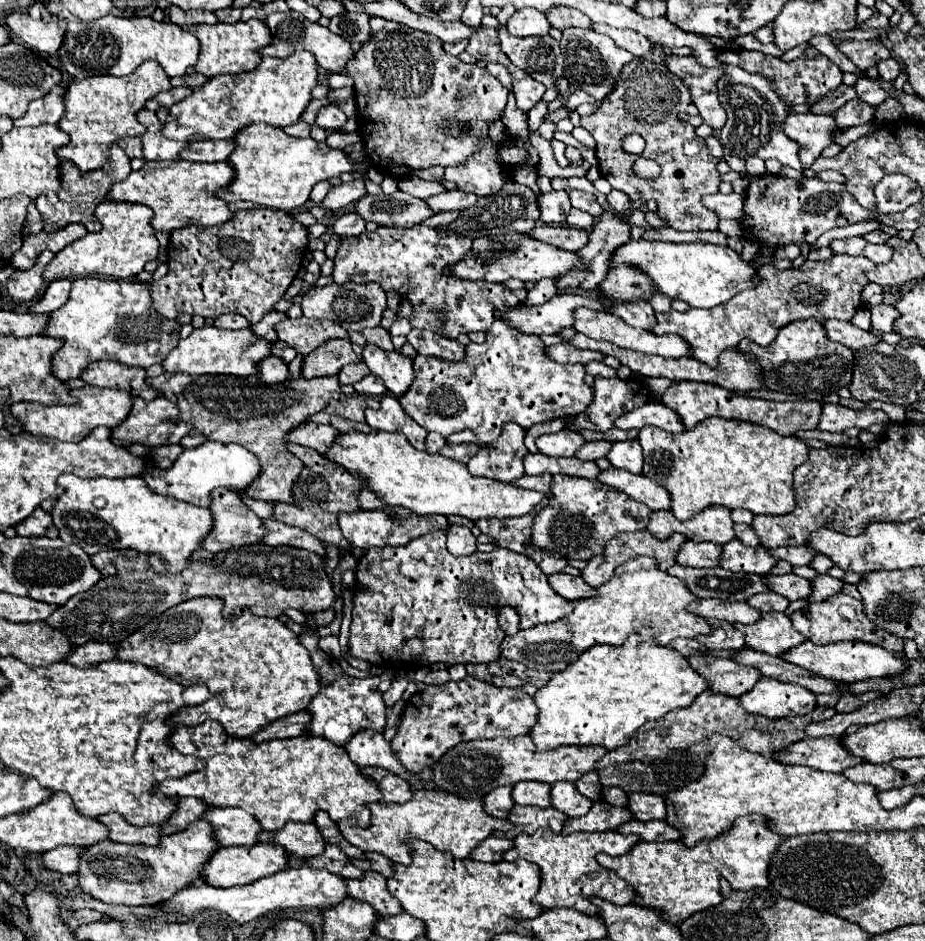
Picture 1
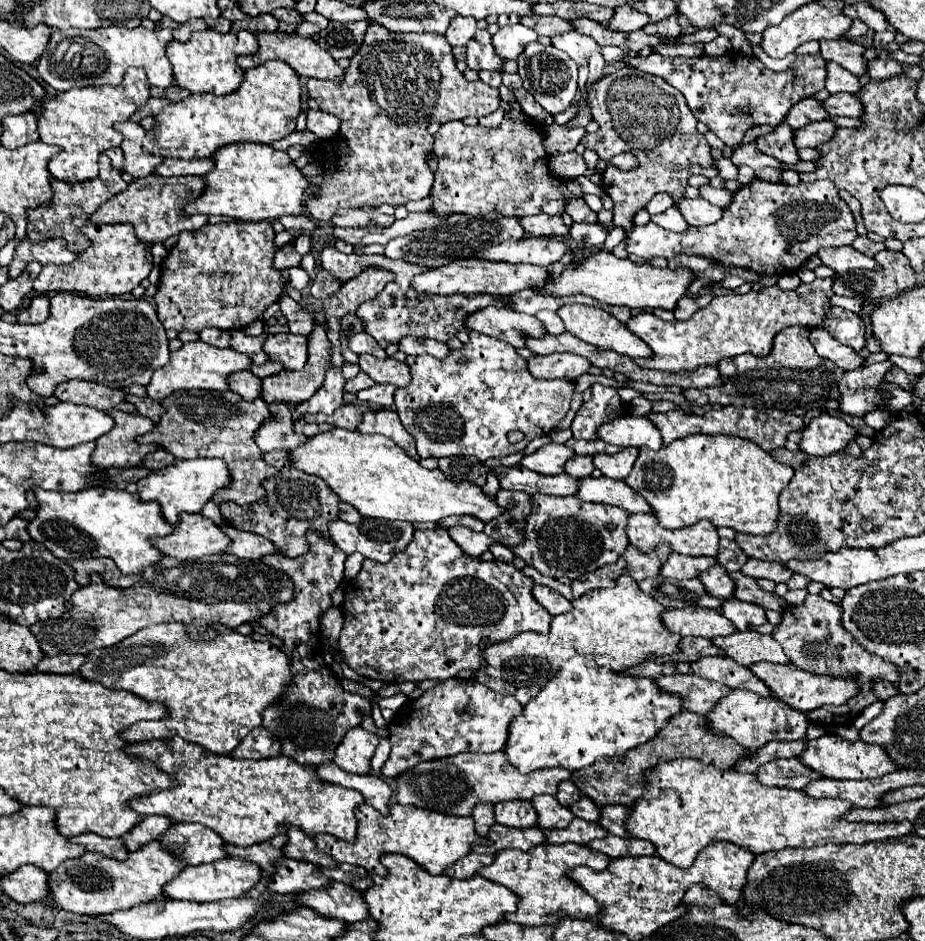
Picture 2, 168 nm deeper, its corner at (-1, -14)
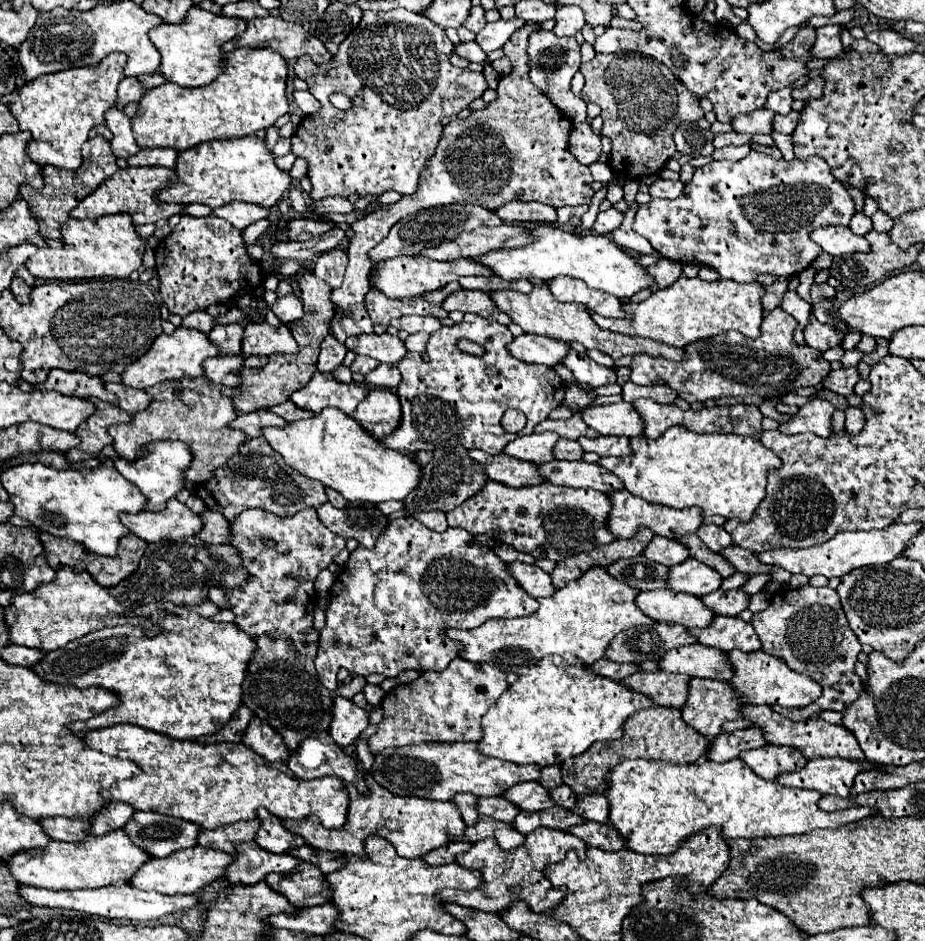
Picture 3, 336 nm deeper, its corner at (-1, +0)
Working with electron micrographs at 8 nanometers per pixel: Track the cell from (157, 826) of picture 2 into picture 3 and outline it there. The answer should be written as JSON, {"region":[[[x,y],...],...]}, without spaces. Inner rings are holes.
{"region":[[[110,803],[102,813],[98,813],[98,817],[92,819],[92,833],[94,835],[106,835],[114,829],[122,829],[132,817],[134,817],[134,809],[130,805],[122,805],[122,803]]]}

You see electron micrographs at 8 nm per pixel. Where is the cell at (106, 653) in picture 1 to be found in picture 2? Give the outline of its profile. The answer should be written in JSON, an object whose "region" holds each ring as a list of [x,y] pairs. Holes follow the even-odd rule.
{"region":[[[58,655],[58,657],[44,657],[40,659],[36,671],[40,673],[72,673],[78,671],[82,661],[82,655]]]}

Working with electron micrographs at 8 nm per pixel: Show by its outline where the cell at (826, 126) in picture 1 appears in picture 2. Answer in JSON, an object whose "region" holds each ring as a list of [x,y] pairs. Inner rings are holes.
{"region":[[[780,123],[772,133],[758,137],[756,147],[758,147],[758,151],[776,157],[782,163],[796,165],[796,161],[798,161],[796,147],[792,143],[792,129],[786,123]]]}

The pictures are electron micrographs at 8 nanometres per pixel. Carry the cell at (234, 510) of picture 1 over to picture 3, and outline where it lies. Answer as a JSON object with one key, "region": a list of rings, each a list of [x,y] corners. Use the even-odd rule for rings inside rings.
{"region":[[[170,501],[164,511],[160,513],[150,513],[142,511],[136,515],[122,513],[122,521],[130,531],[138,537],[142,537],[148,543],[156,543],[162,539],[184,539],[184,537],[194,537],[202,531],[202,519],[200,515],[192,513],[184,503],[180,501]]]}

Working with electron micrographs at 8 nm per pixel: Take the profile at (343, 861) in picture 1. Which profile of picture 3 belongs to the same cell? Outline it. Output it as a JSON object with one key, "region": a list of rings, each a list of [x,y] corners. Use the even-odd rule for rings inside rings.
{"region":[[[256,841],[236,843],[238,855],[234,857],[234,865],[230,865],[228,881],[254,885],[266,879],[268,873],[292,873],[302,861],[294,855],[276,855],[262,849]]]}

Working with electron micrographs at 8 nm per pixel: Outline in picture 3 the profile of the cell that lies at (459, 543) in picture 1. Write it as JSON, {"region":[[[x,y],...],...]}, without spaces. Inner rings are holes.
{"region":[[[488,481],[474,497],[448,511],[446,519],[450,527],[462,527],[472,535],[486,535],[494,541],[508,543],[536,559],[560,563],[572,555],[592,551],[616,539],[608,529],[610,511],[610,497],[594,489],[558,487],[548,481],[514,489],[498,481]]]}

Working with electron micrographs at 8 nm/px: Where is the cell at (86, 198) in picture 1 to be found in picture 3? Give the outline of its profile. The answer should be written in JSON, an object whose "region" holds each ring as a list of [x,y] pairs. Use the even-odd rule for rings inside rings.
{"region":[[[98,135],[98,137],[86,141],[86,145],[84,145],[84,163],[82,163],[80,169],[76,169],[76,171],[64,171],[64,169],[56,169],[56,167],[44,167],[42,169],[44,183],[46,183],[44,189],[36,191],[30,185],[28,187],[22,185],[20,193],[28,201],[28,205],[30,205],[32,215],[34,215],[36,221],[48,225],[50,229],[60,229],[66,223],[66,219],[70,217],[70,211],[82,201],[82,197],[88,195],[88,193],[92,193],[100,183],[104,183],[116,171],[118,171],[116,155],[112,153],[110,143],[104,137]]]}

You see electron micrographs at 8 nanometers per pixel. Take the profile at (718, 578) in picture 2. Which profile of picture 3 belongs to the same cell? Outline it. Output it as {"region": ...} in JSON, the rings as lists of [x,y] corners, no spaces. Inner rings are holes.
{"region":[[[686,559],[680,565],[670,567],[670,589],[694,593],[698,597],[704,597],[706,593],[712,593],[720,589],[722,575],[710,565],[702,565],[700,561]]]}

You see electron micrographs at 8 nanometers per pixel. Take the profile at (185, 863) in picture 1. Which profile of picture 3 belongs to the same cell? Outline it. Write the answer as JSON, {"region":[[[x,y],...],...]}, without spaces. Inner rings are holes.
{"region":[[[124,829],[114,833],[106,833],[102,837],[88,837],[84,843],[68,843],[68,841],[52,841],[44,851],[42,849],[28,849],[10,857],[10,871],[14,879],[24,885],[44,887],[52,891],[64,889],[96,889],[108,885],[122,885],[128,883],[136,871],[148,863],[152,855],[132,843],[130,835]]]}

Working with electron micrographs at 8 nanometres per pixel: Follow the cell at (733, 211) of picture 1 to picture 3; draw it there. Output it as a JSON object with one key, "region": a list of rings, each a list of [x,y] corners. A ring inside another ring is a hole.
{"region":[[[656,179],[650,185],[650,195],[652,197],[660,197],[660,199],[676,199],[684,189],[682,181],[664,181],[664,179]]]}

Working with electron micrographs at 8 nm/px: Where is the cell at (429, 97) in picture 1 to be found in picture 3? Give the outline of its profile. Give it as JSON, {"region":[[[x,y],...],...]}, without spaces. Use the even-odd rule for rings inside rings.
{"region":[[[394,9],[390,13],[364,13],[358,29],[340,43],[330,63],[316,65],[310,57],[300,57],[296,61],[296,75],[308,83],[308,91],[322,103],[318,113],[302,119],[292,137],[292,153],[308,161],[312,201],[332,195],[350,197],[352,193],[380,195],[384,191],[398,191],[410,195],[418,191],[420,173],[434,157],[438,141],[442,139],[442,119],[458,115],[488,89],[482,71],[456,69],[450,63],[452,51],[454,43],[446,37],[442,27],[434,25],[424,15]],[[334,93],[348,95],[352,107],[348,111],[332,107],[330,95]]]}

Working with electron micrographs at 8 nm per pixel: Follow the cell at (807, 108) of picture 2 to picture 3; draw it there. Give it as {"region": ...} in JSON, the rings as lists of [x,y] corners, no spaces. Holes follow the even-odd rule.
{"region":[[[792,87],[770,93],[766,107],[778,115],[788,115],[792,111]]]}

